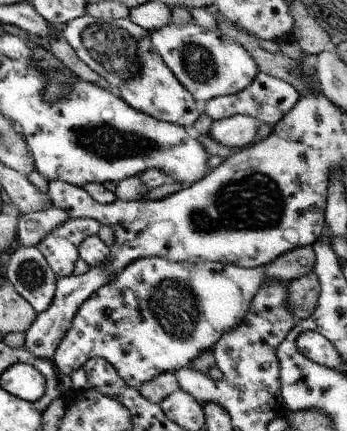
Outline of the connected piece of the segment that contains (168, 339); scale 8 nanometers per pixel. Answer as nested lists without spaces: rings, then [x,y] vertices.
[[[161,257],[140,258],[139,261],[132,262],[122,271],[119,271],[117,273],[117,278],[115,278],[111,284],[104,284],[81,305],[76,317],[73,318],[69,332],[65,334],[65,338],[61,340],[60,348],[55,350],[52,361],[56,363],[56,366],[59,368],[59,373],[70,375],[77,369],[81,369],[92,358],[105,358],[105,360],[109,361],[109,364],[115,366],[115,370],[117,370],[119,376],[121,376],[131,388],[139,390],[141,386],[148,385],[149,382],[151,382],[153,378],[157,378],[159,374],[175,372],[175,370],[181,370],[191,366],[201,354],[208,353],[209,350],[213,351],[217,342],[221,340],[224,334],[231,333],[232,330],[235,330],[237,326],[245,320],[245,317],[248,316],[252,301],[256,298],[256,294],[259,290],[263,288],[264,282],[268,280],[268,271],[263,270],[263,268],[265,268],[265,266],[245,268],[213,261],[180,263]]]

